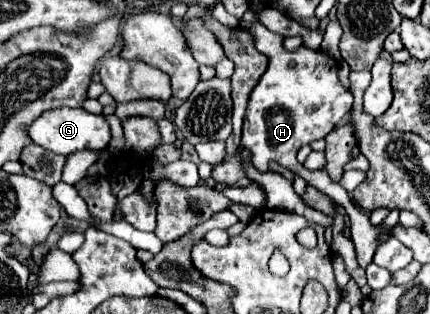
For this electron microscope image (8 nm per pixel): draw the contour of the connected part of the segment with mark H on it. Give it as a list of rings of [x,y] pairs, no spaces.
[[[239,22],[239,28],[247,30],[255,38],[255,48],[261,54],[265,54],[269,60],[265,74],[261,76],[259,84],[253,88],[249,98],[249,106],[243,122],[241,146],[253,154],[251,160],[257,170],[267,172],[267,162],[277,162],[289,168],[291,172],[295,172],[297,176],[301,176],[309,186],[325,192],[339,206],[343,206],[347,210],[347,216],[351,218],[351,240],[355,244],[357,262],[361,268],[367,268],[379,246],[377,238],[389,228],[383,224],[373,226],[369,216],[359,212],[351,204],[349,194],[339,184],[329,182],[327,172],[309,172],[295,160],[295,150],[309,144],[311,140],[325,138],[349,114],[353,96],[337,78],[337,62],[327,52],[311,50],[307,46],[301,46],[295,52],[285,50],[282,36],[269,32],[259,22],[255,24]]]

